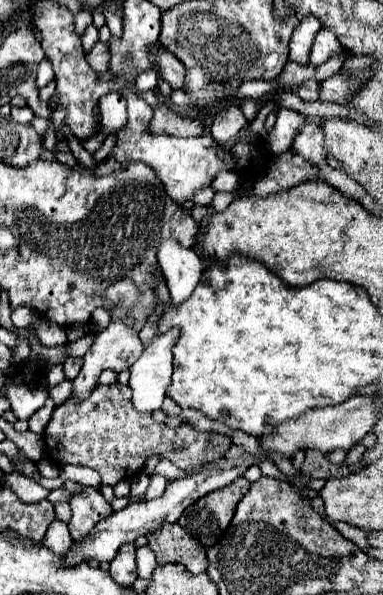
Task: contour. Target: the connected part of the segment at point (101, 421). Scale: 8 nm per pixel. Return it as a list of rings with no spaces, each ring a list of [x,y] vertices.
[[[116,381],[112,385],[98,385],[84,401],[68,399],[64,405],[56,407],[44,437],[48,459],[56,463],[88,465],[100,473],[102,483],[116,485],[124,477],[134,477],[150,455],[160,455],[184,469],[190,469],[198,463],[220,459],[232,443],[220,433],[202,433],[194,427],[190,427],[190,439],[176,439],[184,425],[174,429],[166,423],[156,423],[150,413],[136,411],[130,397],[130,387]]]

